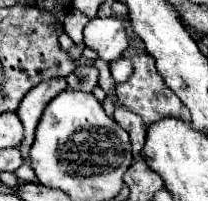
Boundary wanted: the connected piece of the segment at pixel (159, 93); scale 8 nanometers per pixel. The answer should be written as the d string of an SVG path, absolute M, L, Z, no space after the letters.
M147 53L143 55L131 55L129 57L133 63L133 75L119 85L119 95L121 95L121 103L125 103L127 107L131 107L131 111L135 111L137 115L141 115L145 119L145 123L155 123L155 119L161 119L165 115L173 115L173 117L183 117L189 119L189 109L179 101L179 97L165 85L163 77L159 75L157 67L155 67L155 59Z

